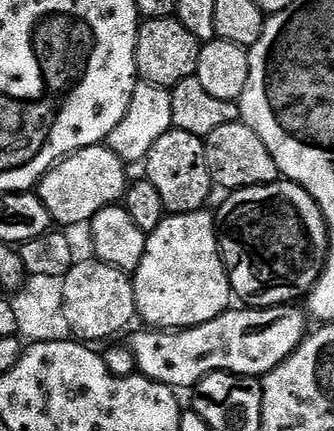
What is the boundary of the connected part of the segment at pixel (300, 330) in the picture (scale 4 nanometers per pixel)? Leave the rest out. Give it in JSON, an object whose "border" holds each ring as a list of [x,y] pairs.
{"border":[[[285,304],[240,310],[229,308],[214,320],[201,326],[190,326],[187,330],[140,328],[130,341],[136,369],[143,377],[180,392],[196,387],[206,375],[216,370],[260,378],[278,368],[278,364],[285,362],[304,341],[309,319],[298,307]]]}

